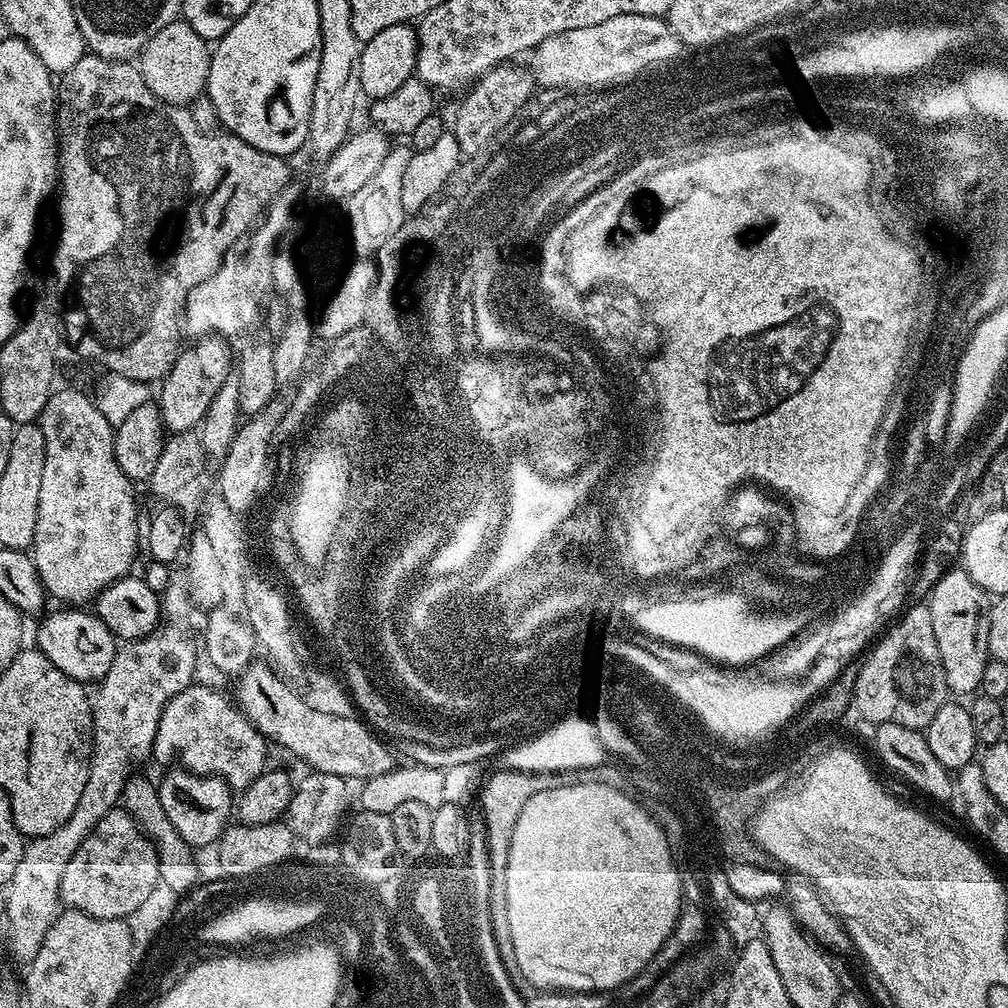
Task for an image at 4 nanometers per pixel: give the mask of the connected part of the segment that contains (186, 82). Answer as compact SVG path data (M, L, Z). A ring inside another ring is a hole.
M178 18L162 26L162 30L158 30L158 34L146 42L144 51L138 56L138 67L146 86L150 86L159 100L167 104L187 106L194 98L205 95L211 61L209 41L203 40L194 26L187 24L183 18Z

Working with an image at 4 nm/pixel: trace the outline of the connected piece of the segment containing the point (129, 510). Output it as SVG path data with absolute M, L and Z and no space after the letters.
M64 386L59 390L53 391L49 400L42 409L38 419L40 429L42 430L42 438L46 438L46 462L42 462L42 487L38 493L38 520L34 526L34 538L32 539L32 547L30 555L34 566L40 575L40 581L44 584L44 591L51 597L52 595L62 601L62 604L70 606L82 606L84 602L93 601L97 593L101 592L106 586L112 584L116 580L122 580L125 576L133 571L132 563L136 560L136 543L142 540L142 524L136 521L136 492L134 482L130 478L126 478L126 474L122 474L122 466L118 466L118 462L114 458L114 442L116 441L116 433L114 426L106 420L102 410L96 404L95 399L91 395L79 392L76 386Z

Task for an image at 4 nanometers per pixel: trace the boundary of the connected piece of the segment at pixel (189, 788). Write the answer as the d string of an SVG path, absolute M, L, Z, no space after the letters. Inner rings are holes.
M172 766L161 780L158 780L162 810L174 825L174 830L193 850L200 850L209 844L215 845L234 816L234 792L224 780L217 776L199 776L183 766Z

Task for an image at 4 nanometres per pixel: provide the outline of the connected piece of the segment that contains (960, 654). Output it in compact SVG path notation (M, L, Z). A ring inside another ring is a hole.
M949 567L948 573L932 588L926 603L934 618L934 638L938 642L940 665L944 667L944 677L948 683L949 693L975 693L982 682L982 670L986 670L988 645L986 628L982 621L986 612L980 603L986 599L984 589L978 587L974 578L966 574L963 567Z

